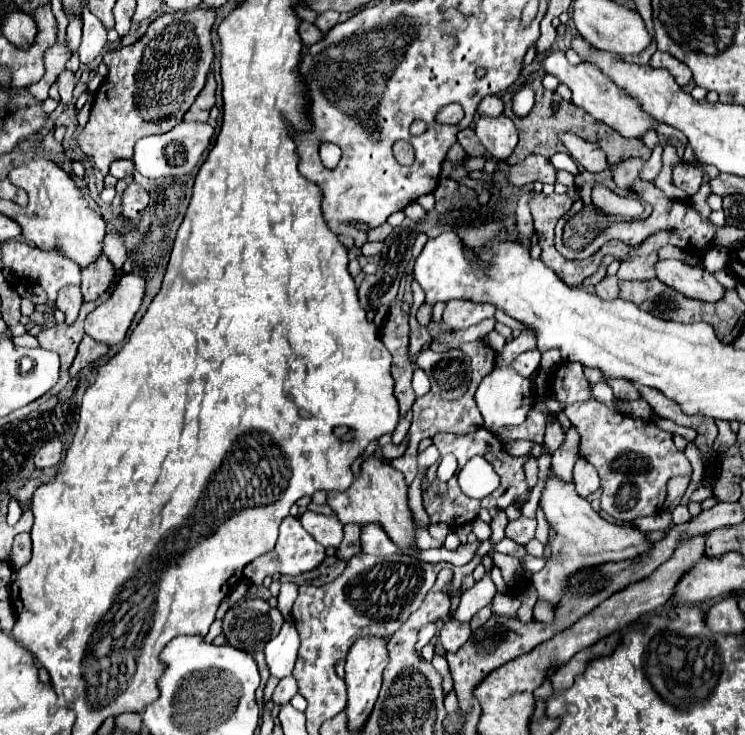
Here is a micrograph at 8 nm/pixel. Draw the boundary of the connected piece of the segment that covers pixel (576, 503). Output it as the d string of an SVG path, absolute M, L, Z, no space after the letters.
M550 474L548 478L548 486L542 492L540 506L544 508L550 526L556 530L556 538L552 542L552 560L548 560L546 566L532 576L532 584L538 592L538 598L548 600L550 604L556 604L556 598L560 598L560 586L564 586L564 578L568 578L572 570L580 570L580 566L596 566L608 560L632 560L652 546L646 534L638 528L604 520L598 512L592 510L586 498L580 498L576 494L574 482L564 484L554 474Z

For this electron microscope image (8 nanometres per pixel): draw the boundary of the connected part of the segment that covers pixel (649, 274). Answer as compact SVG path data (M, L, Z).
M653 234L652 238L644 240L638 248L632 248L632 260L622 262L618 270L620 280L650 280L656 276L656 260L660 246L668 244L668 234Z

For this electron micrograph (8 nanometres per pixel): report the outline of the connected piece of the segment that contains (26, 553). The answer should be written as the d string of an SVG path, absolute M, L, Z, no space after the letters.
M18 534L14 538L14 548L12 548L12 566L20 568L24 566L32 556L32 542L30 534Z

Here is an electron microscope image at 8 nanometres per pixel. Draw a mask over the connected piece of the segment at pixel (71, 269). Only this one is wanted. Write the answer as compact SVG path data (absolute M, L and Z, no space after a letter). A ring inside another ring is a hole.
M4 242L2 256L4 256L4 266L18 272L26 284L40 282L40 286L46 290L50 302L56 302L60 288L70 286L70 284L80 284L80 266L74 260L70 260L68 256L64 256L58 248L52 248L48 252L48 250L40 250L36 246L28 246L26 242Z

